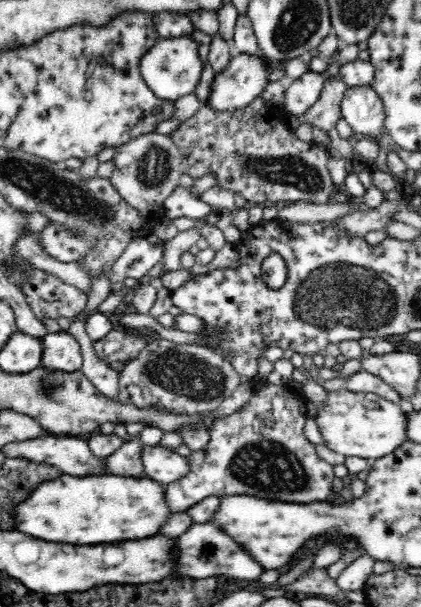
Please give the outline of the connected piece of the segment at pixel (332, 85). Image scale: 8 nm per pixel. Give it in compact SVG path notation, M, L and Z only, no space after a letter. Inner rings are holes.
M339 74L331 81L325 80L318 102L301 116L288 114L287 126L293 131L297 122L307 121L311 122L315 128L329 134L341 118L341 100L347 88L348 86L340 80Z

